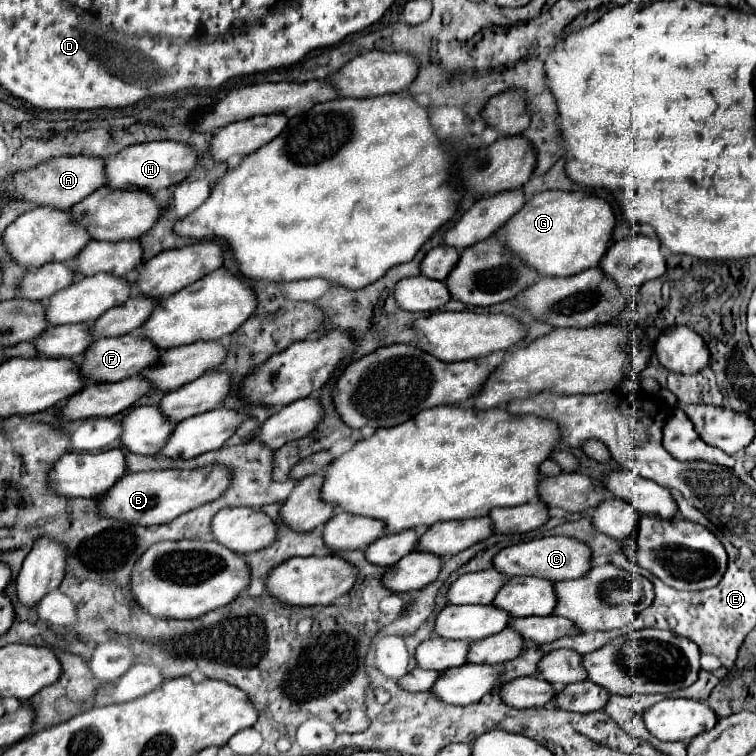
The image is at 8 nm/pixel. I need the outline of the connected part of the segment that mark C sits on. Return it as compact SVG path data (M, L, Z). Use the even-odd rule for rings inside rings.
M545 536L545 538L535 538L529 542L519 542L513 546L503 548L495 558L493 558L493 568L505 574L507 578L513 576L535 576L535 578L545 578L551 582L557 580L575 580L583 576L591 568L591 548L585 546L583 542L567 536Z

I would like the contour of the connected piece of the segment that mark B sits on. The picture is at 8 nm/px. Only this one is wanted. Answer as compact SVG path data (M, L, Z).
M209 466L199 470L151 470L125 474L115 482L111 490L99 496L99 514L137 526L159 526L175 520L177 516L217 500L229 486L229 472L221 466Z

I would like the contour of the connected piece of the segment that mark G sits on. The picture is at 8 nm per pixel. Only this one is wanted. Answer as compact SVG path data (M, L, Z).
M547 190L539 192L533 198L525 202L525 206L513 216L513 220L507 220L505 226L501 226L495 234L511 250L511 254L519 254L523 262L527 262L537 274L541 276L571 276L577 272L583 272L587 268L599 266L603 254L607 252L611 244L611 234L615 226L615 216L611 206L591 194L583 192L561 192L561 190Z

